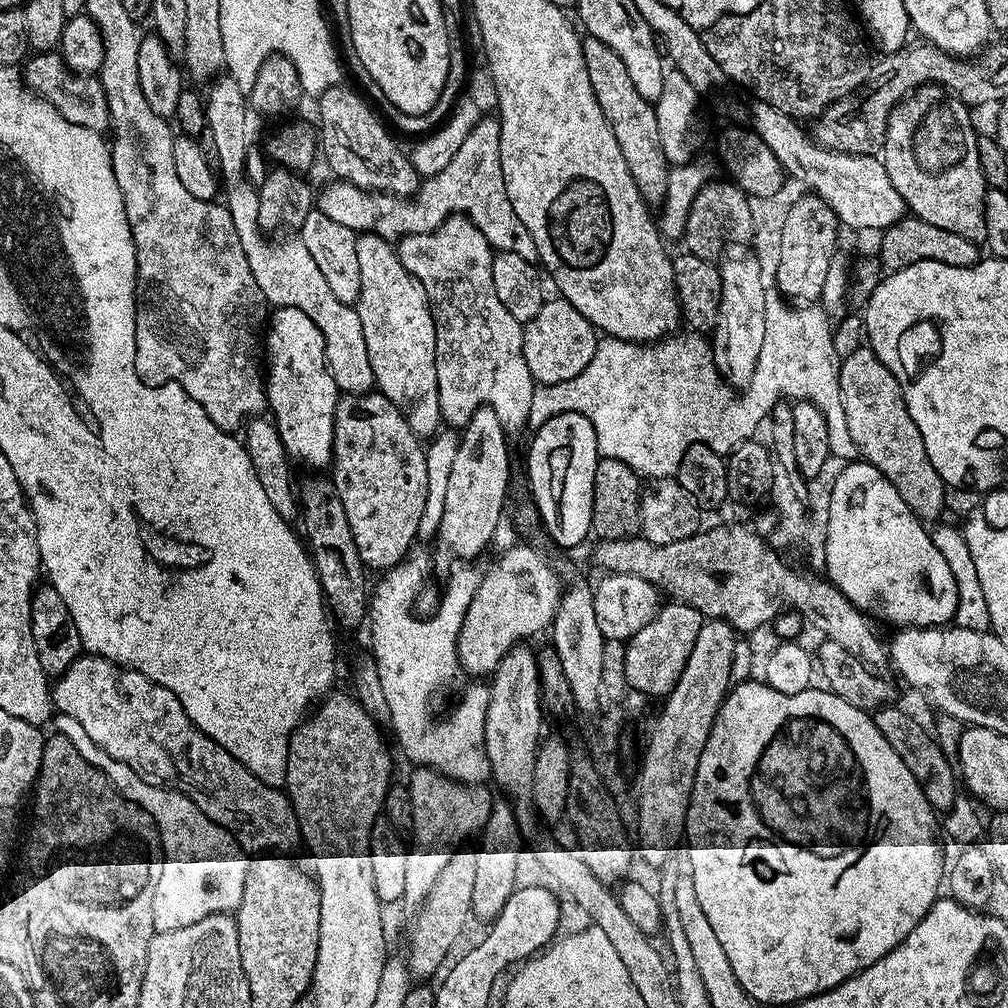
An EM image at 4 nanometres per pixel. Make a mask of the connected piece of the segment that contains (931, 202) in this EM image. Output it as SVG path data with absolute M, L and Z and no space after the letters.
M923 84L915 88L890 114L882 159L890 182L894 182L894 190L902 194L904 207L911 215L930 222L930 226L983 242L986 238L984 195L989 187L978 154L978 131L968 112L971 112L969 105L941 85Z

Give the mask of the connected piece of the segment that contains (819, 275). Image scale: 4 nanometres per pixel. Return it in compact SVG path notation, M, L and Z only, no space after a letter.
M806 194L799 199L783 225L782 258L779 259L776 288L785 301L808 306L819 301L829 271L830 258L838 249L836 239L842 233L840 219L821 196Z

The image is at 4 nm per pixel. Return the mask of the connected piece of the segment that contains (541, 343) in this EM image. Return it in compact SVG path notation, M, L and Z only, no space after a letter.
M545 299L542 310L534 314L529 324L523 325L526 366L530 366L530 374L537 385L566 382L582 374L582 370L590 366L590 358L594 358L598 343L598 332L592 323L574 310L569 300L555 299Z

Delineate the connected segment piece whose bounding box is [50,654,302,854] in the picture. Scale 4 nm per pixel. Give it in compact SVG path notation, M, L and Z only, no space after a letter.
M82 654L73 664L69 664L63 672L55 677L50 688L50 695L55 711L61 717L78 722L78 726L82 726L82 730L86 730L86 734L90 734L90 739L96 743L97 748L101 748L110 758L114 758L126 765L130 770L134 770L134 774L138 774L138 778L142 778L148 784L153 784L156 788L180 792L186 798L190 798L192 804L198 806L200 813L207 816L212 823L218 825L225 833L229 832L241 844L239 847L245 853L268 854L273 850L284 850L280 848L292 848L295 844L299 845L301 843L300 827L287 795L280 788L271 788L266 782L262 782L249 768L242 766L242 762L238 762L238 758L234 758L225 748L218 746L218 742L214 742L205 732L198 730L195 722L186 714L182 702L178 702L175 694L166 686L158 686L153 680L146 678L141 672L135 672L132 668L117 666L113 661L106 659L105 656Z

